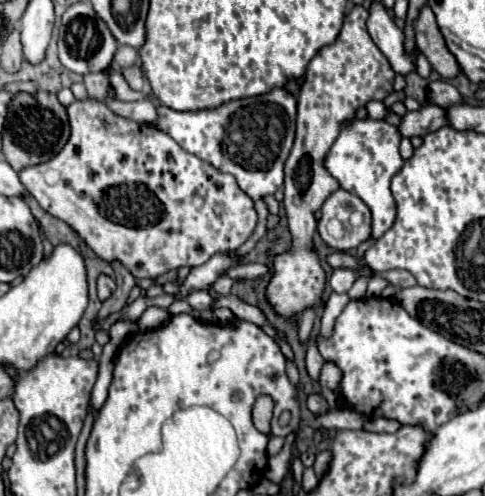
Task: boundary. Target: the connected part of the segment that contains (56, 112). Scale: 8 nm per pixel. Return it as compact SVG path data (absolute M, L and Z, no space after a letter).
M38 91L36 95L18 93L10 105L2 135L4 135L2 155L14 171L22 171L24 167L44 163L52 159L66 145L70 137L66 109L58 103L54 93L46 93L46 91Z

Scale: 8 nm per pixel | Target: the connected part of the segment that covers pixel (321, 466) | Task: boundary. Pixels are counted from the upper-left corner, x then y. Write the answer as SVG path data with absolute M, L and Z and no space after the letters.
M324 450L316 455L313 469L316 473L318 480L320 480L328 470L330 461L331 461L330 451Z

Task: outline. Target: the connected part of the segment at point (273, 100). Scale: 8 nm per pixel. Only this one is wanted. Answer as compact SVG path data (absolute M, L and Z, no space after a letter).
M274 89L266 95L228 101L218 109L210 109L202 113L178 113L174 109L166 109L164 105L158 105L158 121L154 125L164 133L168 133L174 141L178 141L182 149L212 163L216 169L234 175L240 189L256 201L266 195L272 195L282 185L284 161L292 149L294 131L296 131L296 99L286 89Z

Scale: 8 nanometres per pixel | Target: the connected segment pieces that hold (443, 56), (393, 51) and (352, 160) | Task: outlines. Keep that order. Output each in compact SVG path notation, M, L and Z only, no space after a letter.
M424 7L418 21L416 21L416 45L428 57L434 71L440 73L444 79L454 79L462 73L456 57L448 51L446 41L438 29L434 13L430 7Z
M378 1L370 3L368 13L370 13L370 17L368 17L370 37L380 47L380 51L386 55L394 73L398 73L398 75L410 73L414 69L414 59L404 53L400 27L394 25L394 21L388 17L386 9Z
M352 119L342 123L340 135L324 157L324 167L342 189L358 195L372 211L372 239L380 239L396 219L396 203L390 193L390 179L402 169L404 159L398 153L400 133L394 125L374 119Z

